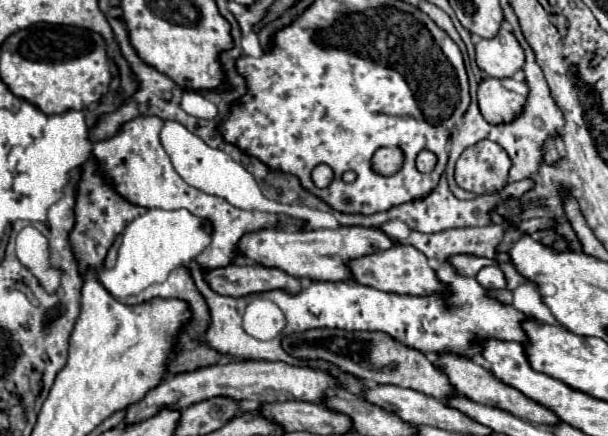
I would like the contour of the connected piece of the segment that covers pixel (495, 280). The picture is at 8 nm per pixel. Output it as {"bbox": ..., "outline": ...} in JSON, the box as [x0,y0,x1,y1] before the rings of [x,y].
{"bbox":[477,266,505,290],"outline":[[[485,266],[479,270],[477,274],[477,282],[487,288],[487,290],[497,290],[497,288],[505,288],[505,278],[501,274],[501,270],[497,266]]]}

